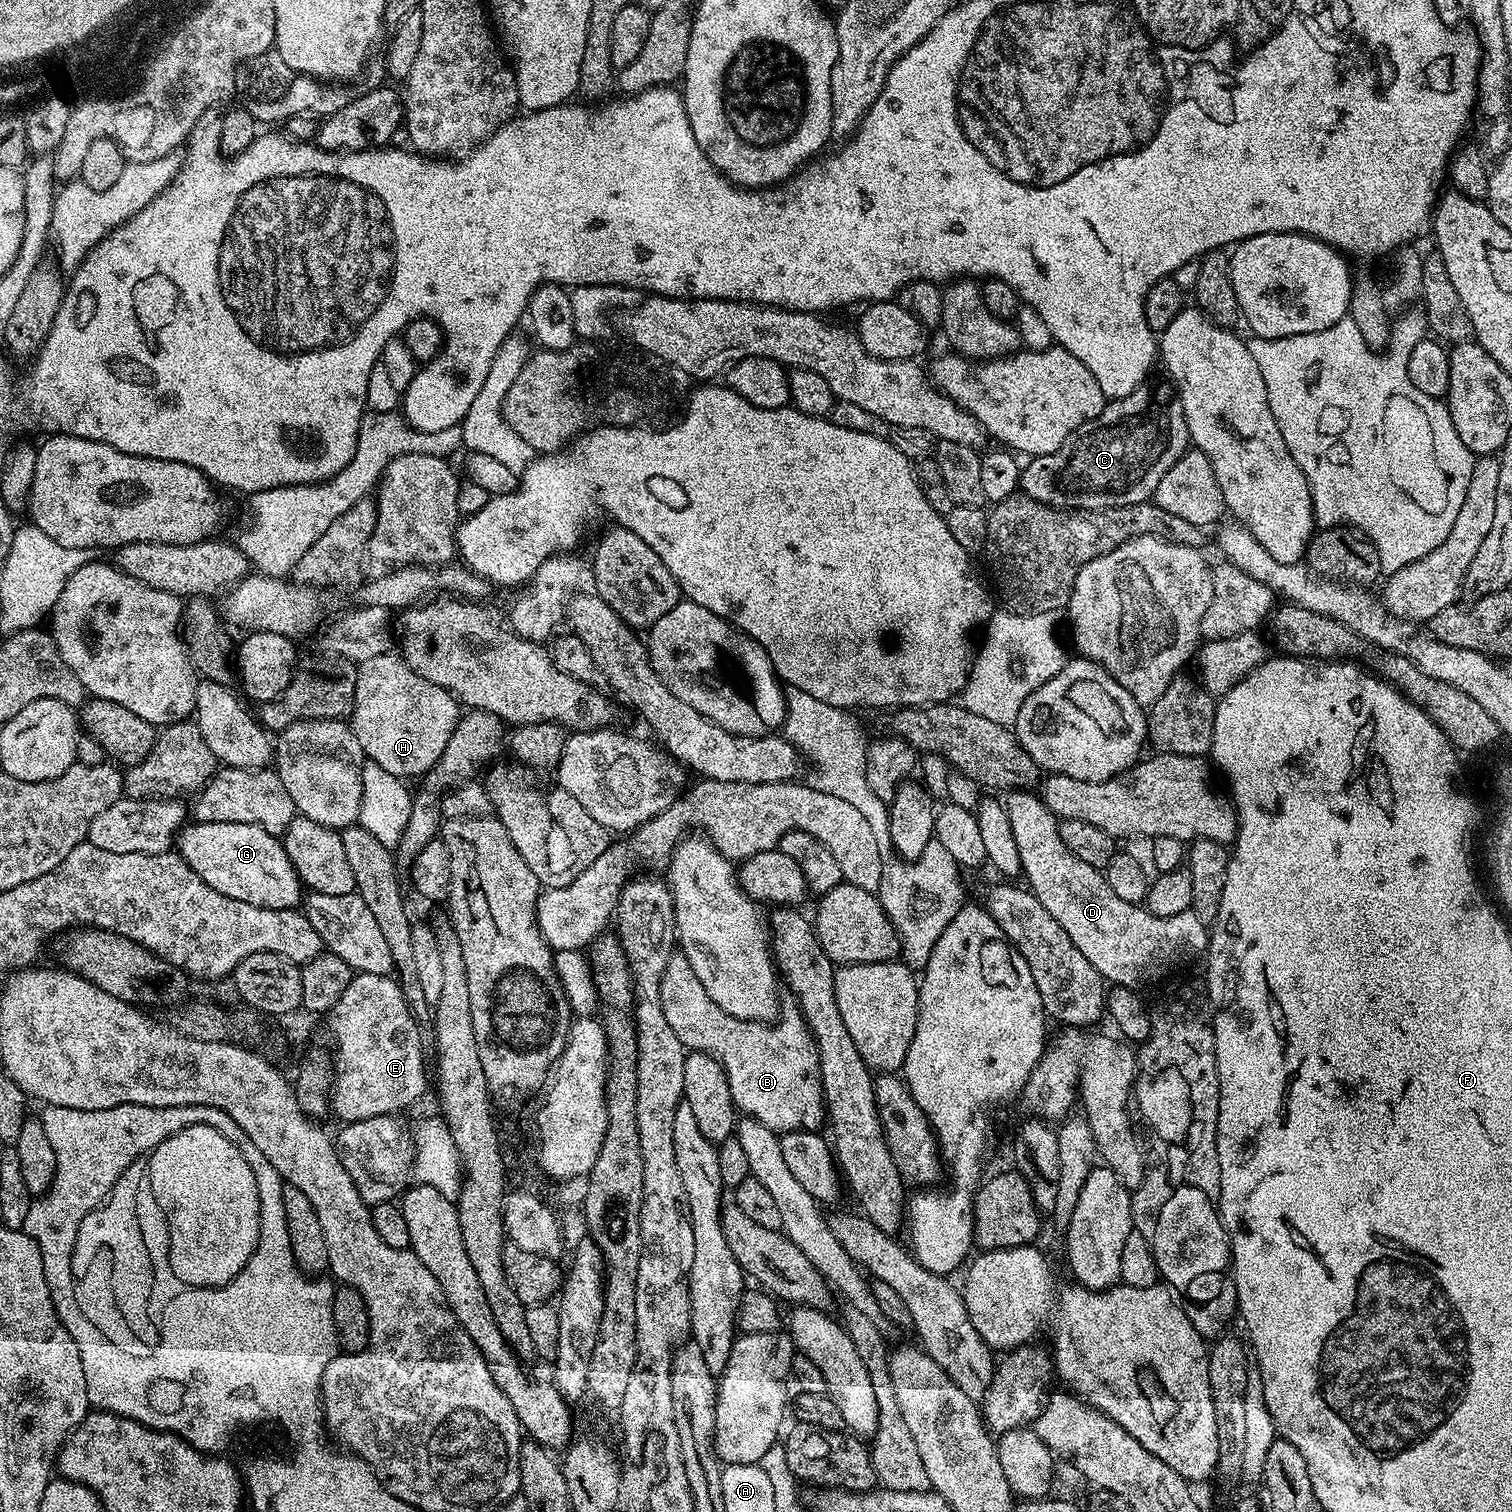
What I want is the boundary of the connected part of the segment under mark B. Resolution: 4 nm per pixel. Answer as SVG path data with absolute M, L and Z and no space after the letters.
M673 954L669 958L666 970L660 976L660 994L662 1014L666 1014L666 1022L670 1022L674 1034L678 1034L678 1042L682 1042L685 1049L705 1052L720 1061L730 1082L732 1101L745 1117L756 1119L777 1134L816 1130L821 1127L820 1123L825 1123L824 1086L820 1081L820 1059L816 1041L795 1003L785 1003L775 1023L734 1018L726 1014L722 1006L715 1004L710 994L706 994L702 982L698 982L698 974L694 974L690 962L683 954Z

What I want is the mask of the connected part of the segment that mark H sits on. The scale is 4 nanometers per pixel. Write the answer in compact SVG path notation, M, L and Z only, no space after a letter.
M391 651L384 652L363 661L354 675L356 693L350 705L350 723L352 732L358 738L365 757L371 763L382 766L389 774L401 778L408 776L420 776L431 773L432 767L442 758L442 752L450 740L457 726L458 701L452 693L442 686L431 684L426 678L422 678L411 666L406 663L403 655L392 656Z

